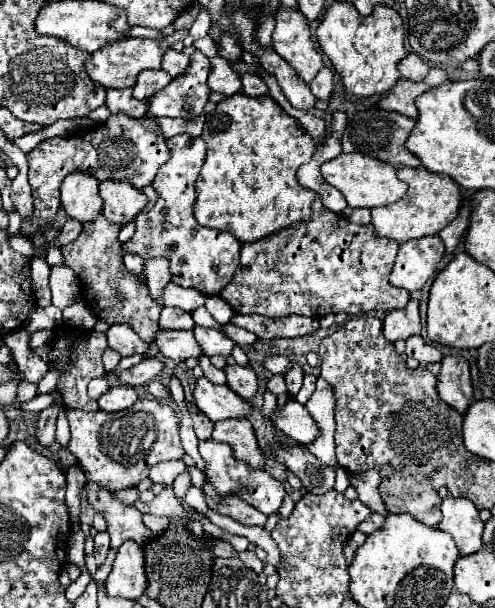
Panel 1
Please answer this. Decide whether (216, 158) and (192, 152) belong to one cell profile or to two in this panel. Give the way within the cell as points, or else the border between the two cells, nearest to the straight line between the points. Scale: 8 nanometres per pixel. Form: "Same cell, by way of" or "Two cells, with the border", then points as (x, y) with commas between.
Two cells, with the border (201, 137), (207, 143), (207, 153), (196, 181), (195, 218), (201, 226), (225, 231), (235, 236)

